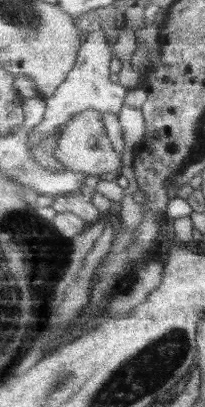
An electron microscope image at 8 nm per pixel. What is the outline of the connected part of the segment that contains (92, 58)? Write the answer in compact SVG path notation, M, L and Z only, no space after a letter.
M99 29L86 32L85 40L79 50L79 57L76 58L75 68L68 74L67 80L63 81L56 93L46 100L47 110L44 121L40 125L36 125L32 134L29 135L29 149L39 141L53 137L76 114L96 110L101 113L113 111L119 116L125 104L127 93L135 87L128 88L120 83L112 83L115 78L111 73L112 55L112 43L106 37L105 31Z

